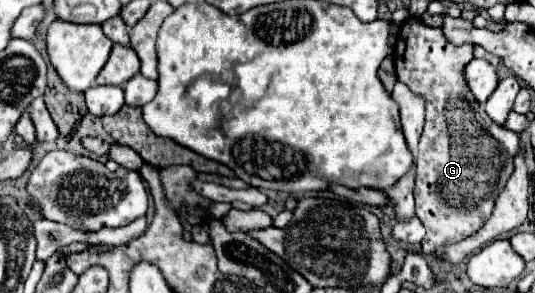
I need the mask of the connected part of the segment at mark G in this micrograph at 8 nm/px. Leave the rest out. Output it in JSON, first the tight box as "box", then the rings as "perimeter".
{"box":[393,18,519,256],"perimeter":[[[407,18],[401,24],[397,44],[393,50],[395,74],[397,80],[407,84],[413,92],[421,94],[427,102],[427,118],[425,130],[419,140],[419,154],[417,154],[417,174],[415,174],[415,214],[423,222],[427,234],[421,242],[423,254],[433,256],[437,248],[455,244],[459,240],[469,238],[475,234],[491,216],[495,198],[503,190],[503,184],[509,180],[513,172],[513,158],[519,152],[519,136],[511,130],[501,130],[483,110],[483,106],[475,100],[473,92],[469,90],[463,70],[473,60],[473,44],[453,46],[445,42],[441,28],[431,28],[423,24],[421,18]]]}

